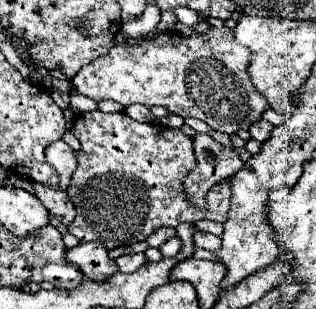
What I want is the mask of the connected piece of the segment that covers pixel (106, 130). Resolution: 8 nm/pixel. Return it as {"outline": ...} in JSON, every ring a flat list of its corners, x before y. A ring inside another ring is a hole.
{"outline":[[92,111,76,117,72,133,80,141,80,151,76,153,78,167,68,187,76,217,66,229,80,241,100,239,106,249,114,249,146,241,160,227,178,227,180,223,196,223,200,219,226,221,230,199,228,179,222,181,220,189,212,189,204,211,194,209,186,201,182,181,194,167,194,151,192,139,180,129,138,123,124,111]]}

